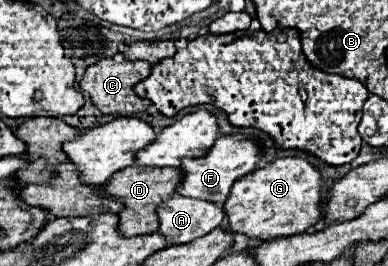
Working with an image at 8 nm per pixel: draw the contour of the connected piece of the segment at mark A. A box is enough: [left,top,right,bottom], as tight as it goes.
[157,194,225,244]

